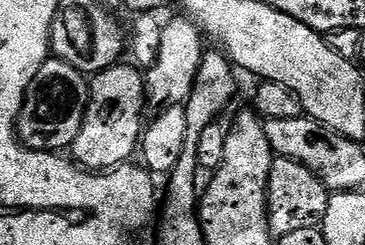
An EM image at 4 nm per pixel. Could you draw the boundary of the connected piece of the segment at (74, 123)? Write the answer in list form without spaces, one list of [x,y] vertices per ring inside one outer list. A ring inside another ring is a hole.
[[[50,58],[34,74],[24,95],[24,105],[18,121],[20,141],[36,152],[54,152],[71,149],[74,138],[82,130],[84,115],[88,109],[90,84],[85,73],[79,72],[70,62]]]

